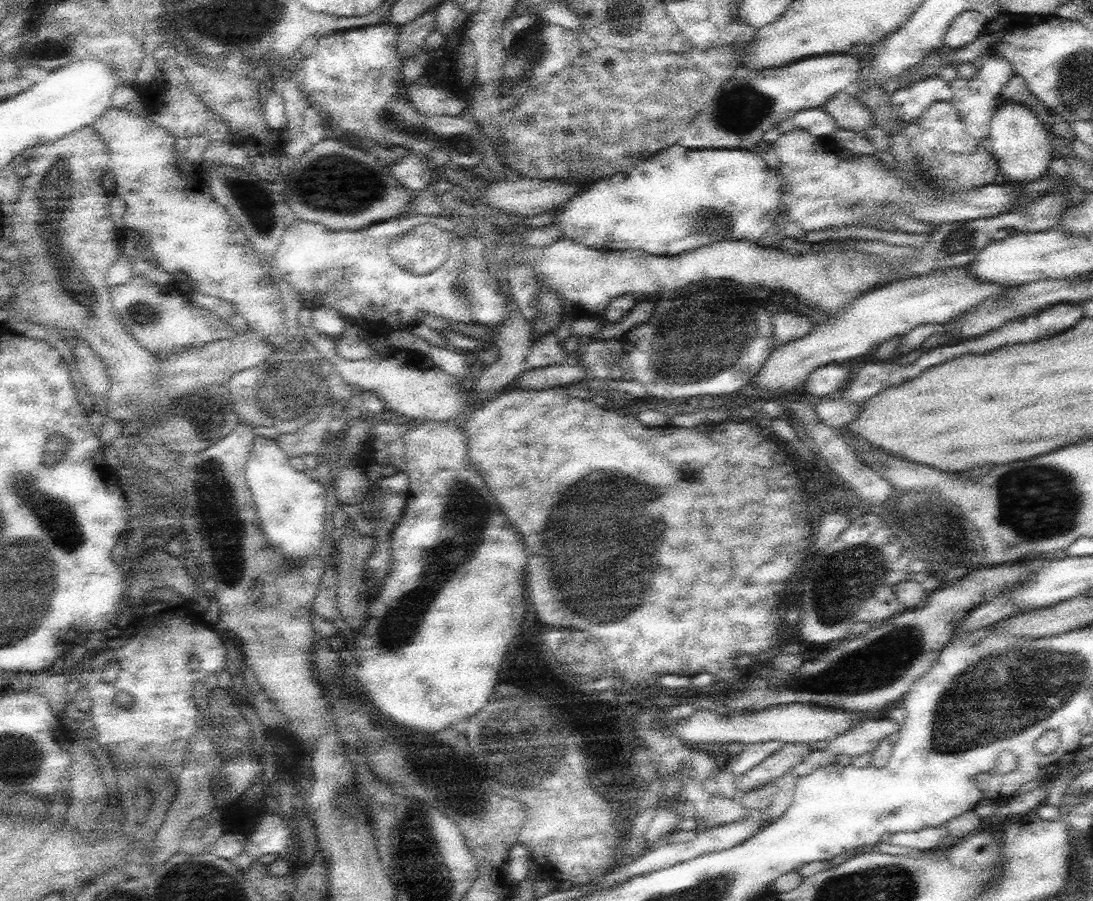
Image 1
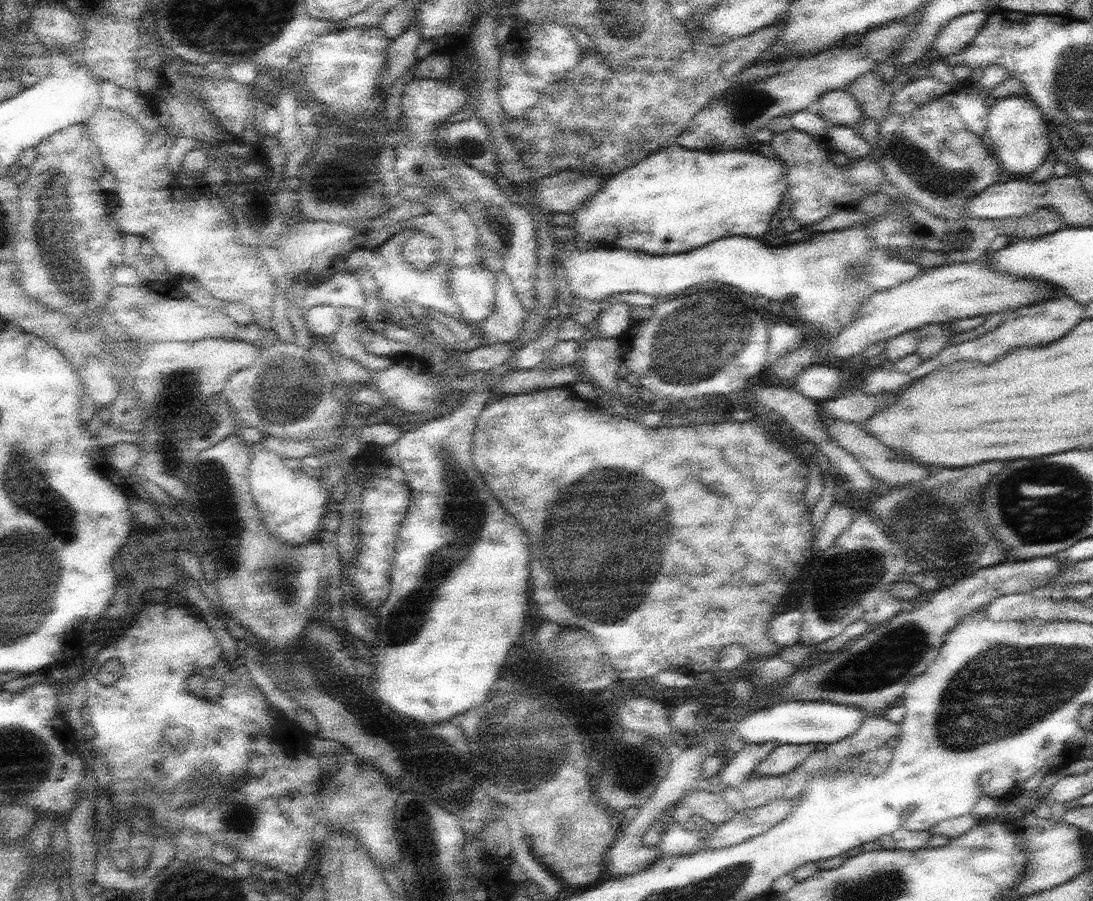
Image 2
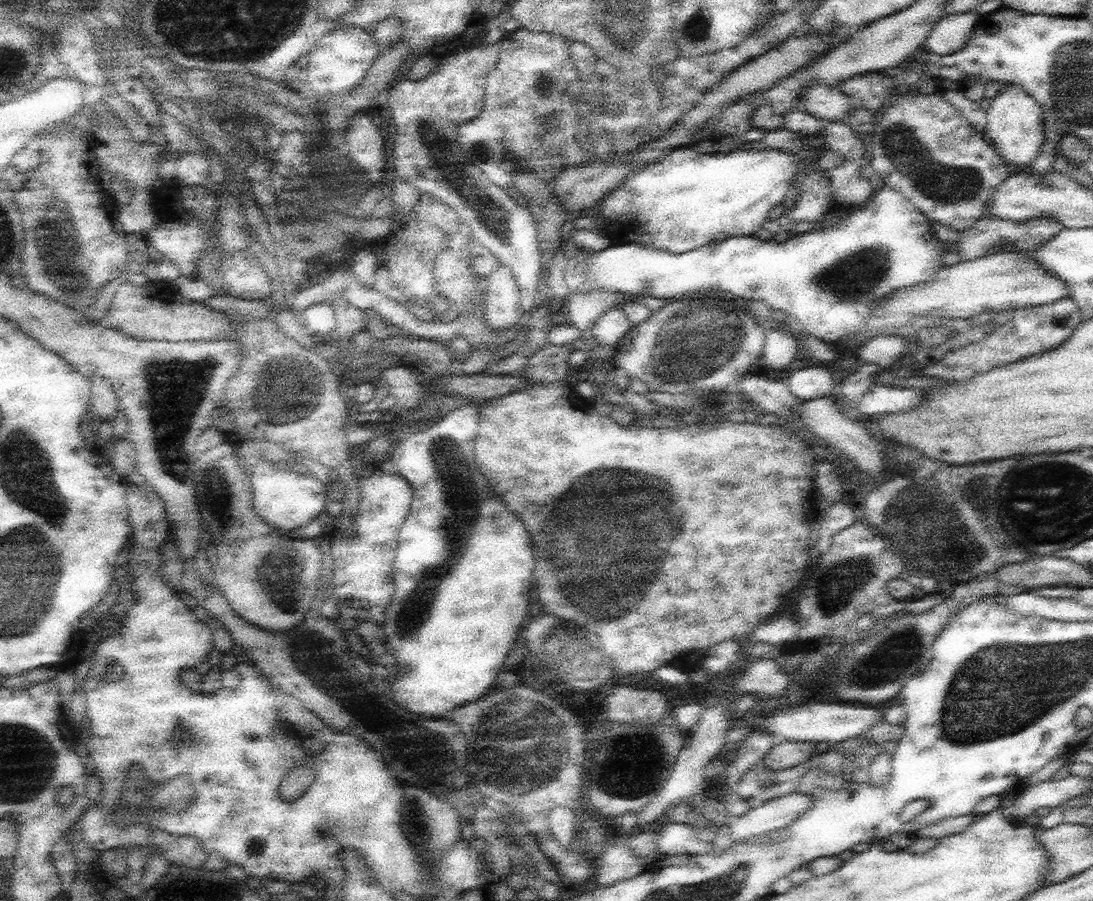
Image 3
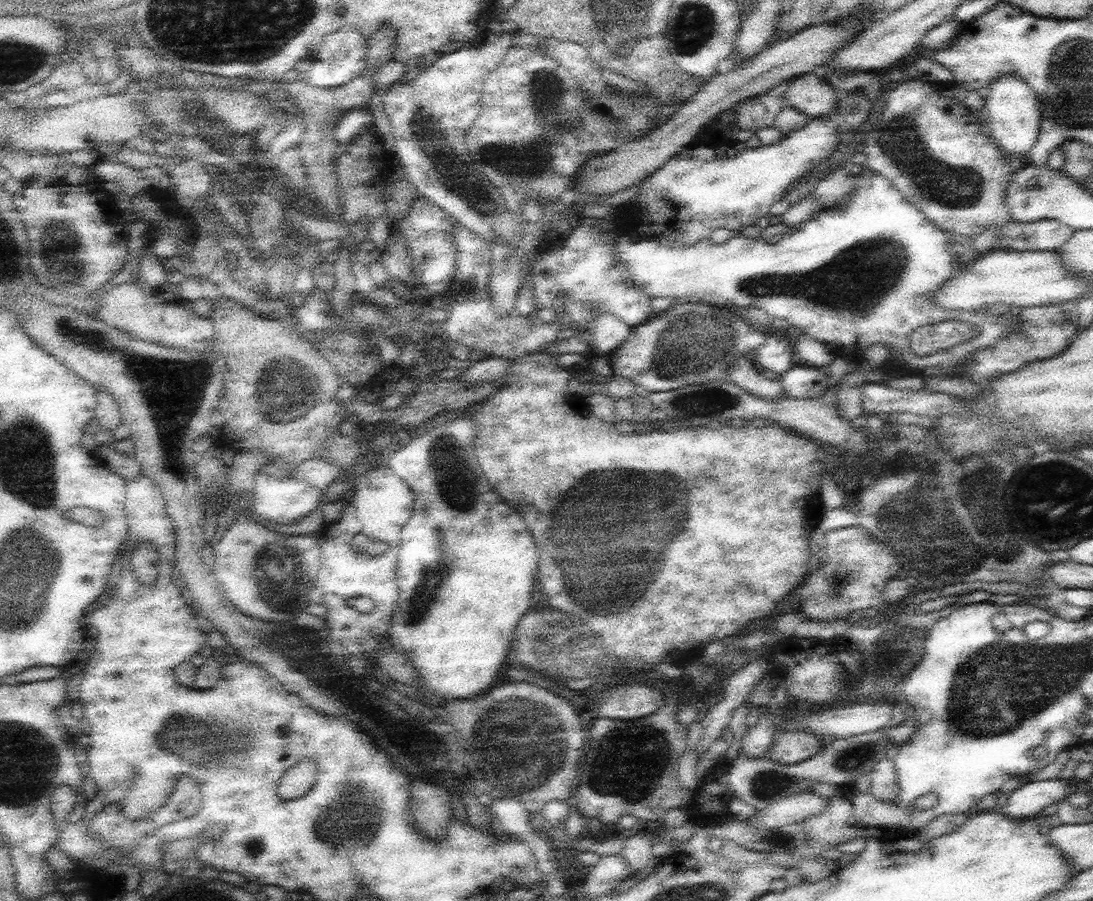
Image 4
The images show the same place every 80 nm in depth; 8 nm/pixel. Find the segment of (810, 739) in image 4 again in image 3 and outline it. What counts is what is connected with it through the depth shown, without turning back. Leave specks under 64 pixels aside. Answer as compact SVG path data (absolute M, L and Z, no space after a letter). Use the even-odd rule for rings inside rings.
M777 740L763 762L772 770L786 770L806 762L816 754L816 743L801 740Z

